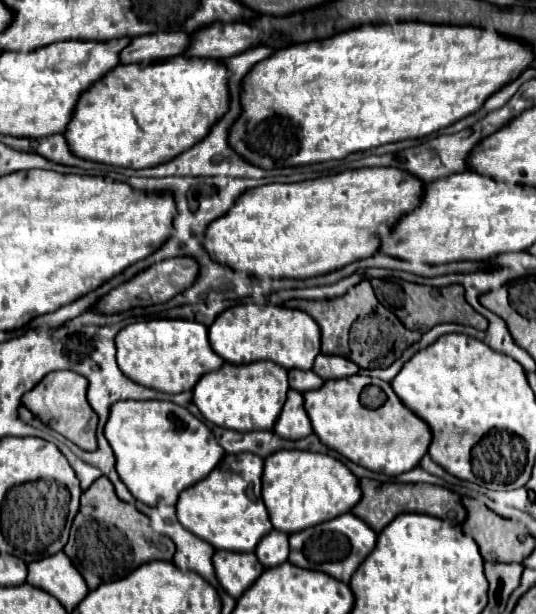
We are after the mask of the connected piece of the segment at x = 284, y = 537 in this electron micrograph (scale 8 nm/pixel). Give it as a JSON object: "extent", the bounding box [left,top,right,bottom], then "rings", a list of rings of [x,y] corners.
{"extent":[256,530,290,568],"rings":[[[272,530],[266,534],[260,544],[256,546],[256,556],[264,564],[264,568],[278,566],[288,560],[290,554],[290,544],[288,544],[288,534],[280,530]]]}

